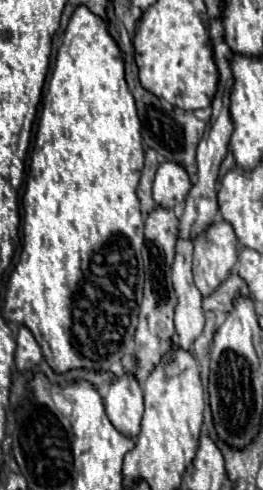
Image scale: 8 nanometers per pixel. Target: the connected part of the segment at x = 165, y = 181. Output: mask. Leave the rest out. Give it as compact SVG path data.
M163 162L153 180L153 200L159 208L173 208L181 204L191 190L187 172L173 162Z

